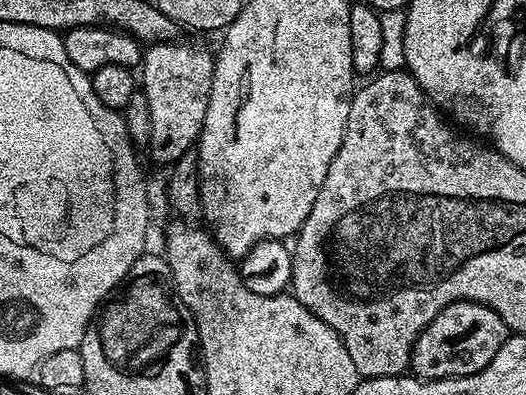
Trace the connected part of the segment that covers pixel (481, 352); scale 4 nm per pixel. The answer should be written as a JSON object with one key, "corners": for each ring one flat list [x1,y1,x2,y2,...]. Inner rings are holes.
{"corners":[[450,303,417,337,411,350,410,370,421,379,452,379,472,375,489,365,501,349,509,329,493,309,480,303]]}

